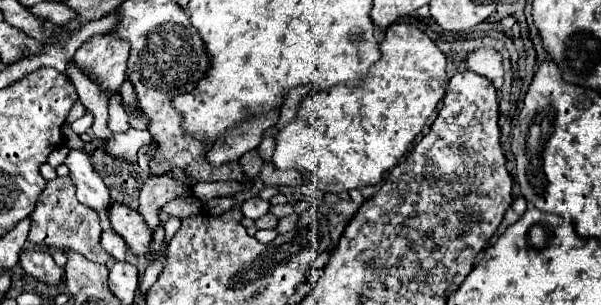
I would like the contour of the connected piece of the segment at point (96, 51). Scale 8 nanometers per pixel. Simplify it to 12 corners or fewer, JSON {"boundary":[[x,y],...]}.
{"boundary":[[116,34],[84,42],[74,62],[118,90],[130,44]]}

